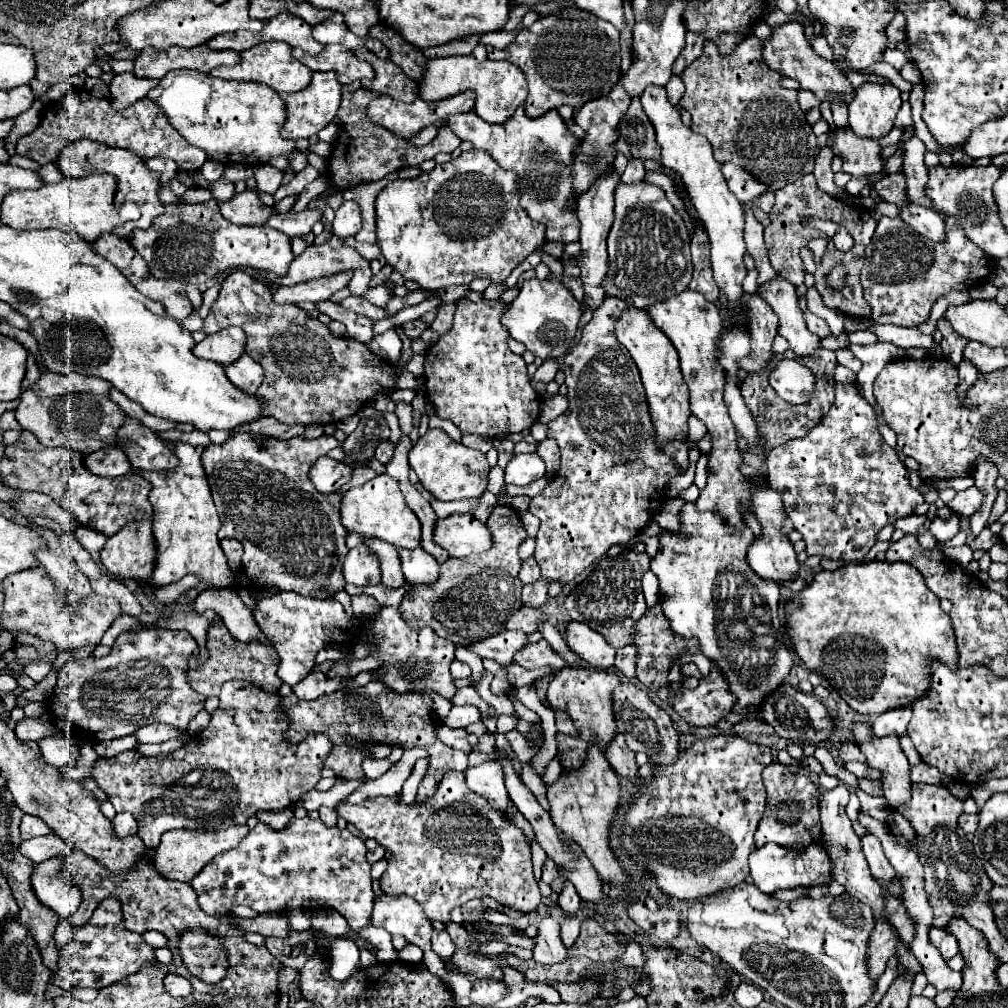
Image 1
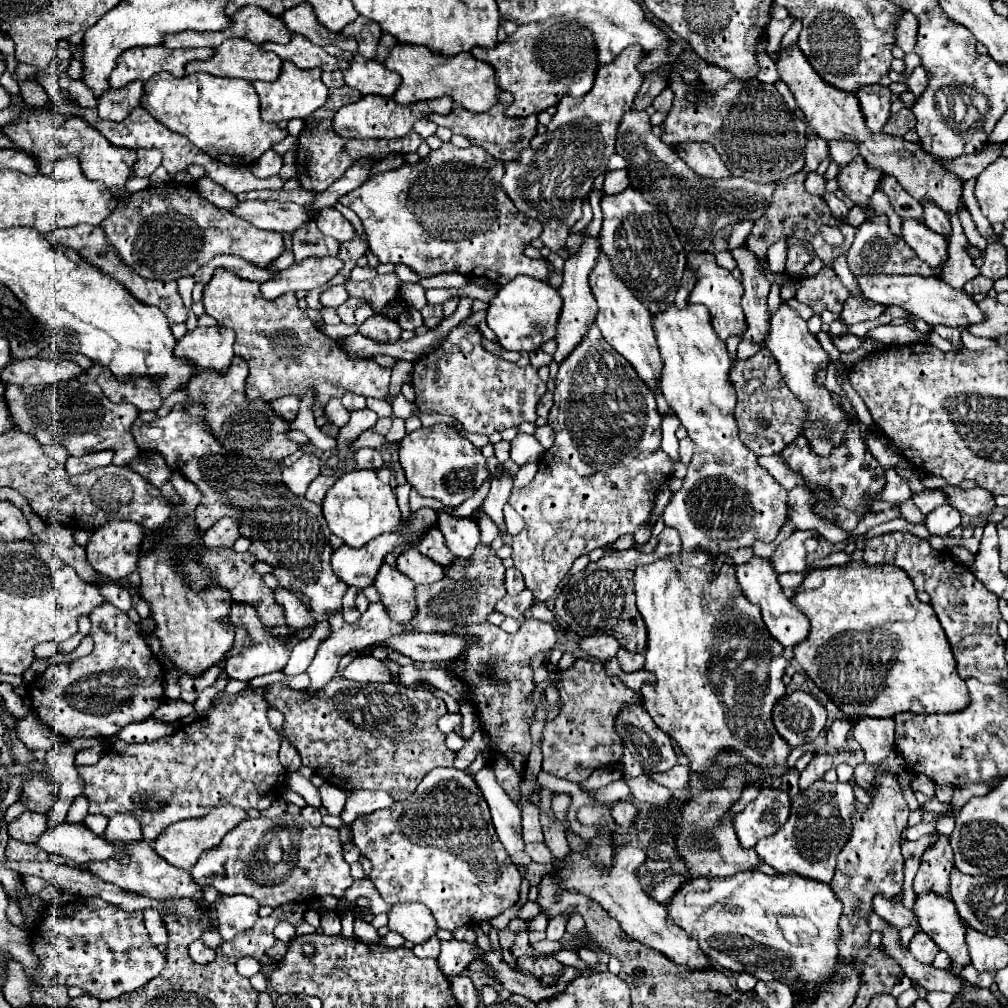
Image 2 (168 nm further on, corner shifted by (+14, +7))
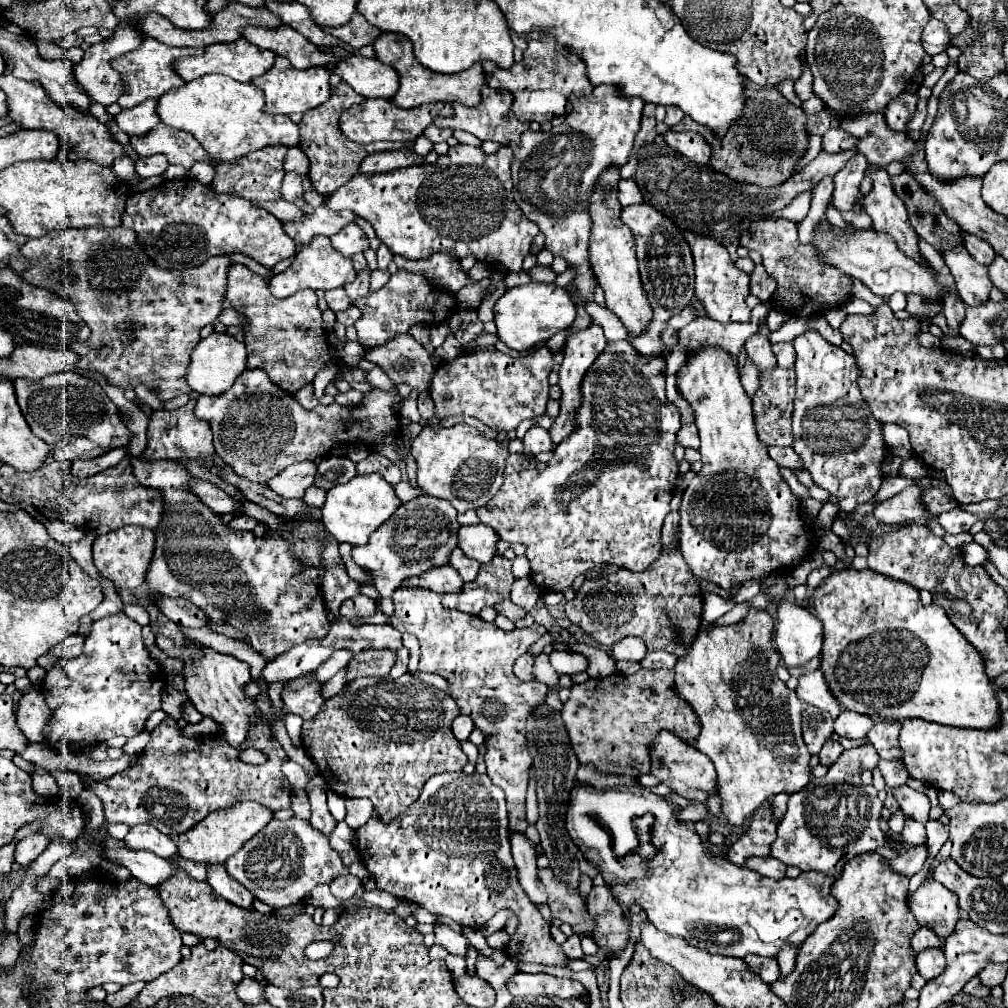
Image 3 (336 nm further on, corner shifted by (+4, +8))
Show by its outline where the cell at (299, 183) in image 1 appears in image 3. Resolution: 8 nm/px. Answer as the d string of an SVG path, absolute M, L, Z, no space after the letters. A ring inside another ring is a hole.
M160 123L154 131L150 131L144 137L130 137L130 143L142 157L162 153L166 155L168 163L182 165L184 169L190 169L198 161L214 161L206 155L202 145L190 133L166 127L164 123Z

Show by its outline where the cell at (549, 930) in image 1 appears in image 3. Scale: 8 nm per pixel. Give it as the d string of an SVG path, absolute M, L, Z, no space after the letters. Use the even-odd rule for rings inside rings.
M516 973L506 981L508 991L514 997L526 995L554 995L562 999L586 999L588 993L582 983L574 979L560 979L546 973Z

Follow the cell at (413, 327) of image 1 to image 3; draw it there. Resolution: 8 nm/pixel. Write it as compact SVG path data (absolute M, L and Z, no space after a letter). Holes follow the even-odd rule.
M408 333L396 335L386 345L366 349L364 359L382 367L394 385L406 383L416 391L430 389L430 377L438 367L438 361L430 359L430 353Z

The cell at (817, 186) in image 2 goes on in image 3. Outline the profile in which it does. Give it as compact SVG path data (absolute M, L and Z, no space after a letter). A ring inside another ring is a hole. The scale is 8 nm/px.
M810 191L808 193L800 193L788 207L784 207L782 211L772 211L772 215L768 215L768 219L776 219L776 217L784 217L793 221L794 223L800 223L804 221L809 209L810 209Z

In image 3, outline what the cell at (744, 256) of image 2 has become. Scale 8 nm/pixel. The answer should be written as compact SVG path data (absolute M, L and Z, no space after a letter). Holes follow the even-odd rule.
M762 323L760 331L754 337L750 337L744 345L746 357L758 367L760 373L766 373L768 369L772 369L776 365L776 357L772 353L772 343L768 341L768 335L770 335L770 331L768 331L766 323Z

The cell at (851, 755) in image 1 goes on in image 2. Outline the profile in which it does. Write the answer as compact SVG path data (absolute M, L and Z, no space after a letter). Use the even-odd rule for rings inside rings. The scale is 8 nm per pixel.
M834 720L832 726L826 732L828 746L834 748L836 752L848 750L848 732L850 732L850 728L852 728L850 722L846 722L846 720Z

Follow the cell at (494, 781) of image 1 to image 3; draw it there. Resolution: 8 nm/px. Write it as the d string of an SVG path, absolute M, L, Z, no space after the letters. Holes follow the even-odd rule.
M512 833L510 835L510 843L512 843L512 855L514 855L514 863L518 869L518 881L524 889L524 893L528 895L528 899L540 907L548 901L546 889L542 887L540 879L538 879L538 867L536 867L536 847L520 833Z

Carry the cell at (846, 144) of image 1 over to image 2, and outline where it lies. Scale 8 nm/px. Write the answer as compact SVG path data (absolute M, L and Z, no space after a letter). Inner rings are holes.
M856 156L852 162L848 162L846 168L838 168L838 176L836 176L840 190L854 204L860 204L864 208L868 198L876 190L876 184L880 178L882 178L882 172L868 168L862 156Z

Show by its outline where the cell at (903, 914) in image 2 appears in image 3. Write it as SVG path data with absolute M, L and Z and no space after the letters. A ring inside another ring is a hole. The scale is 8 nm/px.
M920 927L912 937L914 953L924 951L926 947L940 947L940 945L942 945L942 939L938 935L934 935L934 931L930 931L928 927Z

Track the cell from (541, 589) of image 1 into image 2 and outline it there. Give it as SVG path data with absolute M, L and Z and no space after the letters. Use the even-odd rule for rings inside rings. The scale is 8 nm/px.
M524 588L524 590L522 590L520 594L516 594L516 596L506 594L506 596L496 604L496 610L502 612L502 614L506 614L506 616L510 616L510 618L518 618L518 620L520 620L520 618L524 616L524 612L530 608L532 600L534 600L532 592L528 592L528 588Z

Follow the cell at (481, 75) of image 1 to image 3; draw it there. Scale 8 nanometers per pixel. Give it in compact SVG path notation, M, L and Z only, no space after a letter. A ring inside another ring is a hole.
M380 33L380 37L374 41L374 53L376 53L378 61L382 61L384 65L390 65L400 75L400 87L392 97L396 107L412 109L412 107L418 107L424 103L434 103L434 101L448 101L448 103L458 101L468 107L474 107L480 103L480 87L486 85L484 69L480 63L476 63L474 67L470 67L466 71L460 71L458 75L438 75L438 73L422 67L414 59L412 43L398 33Z

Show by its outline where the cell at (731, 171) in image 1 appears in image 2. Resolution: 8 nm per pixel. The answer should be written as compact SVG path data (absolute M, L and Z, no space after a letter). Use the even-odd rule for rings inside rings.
M686 142L678 144L678 154L680 158L700 176L706 178L728 178L730 170L726 164L720 160L720 154L710 146L702 142Z

